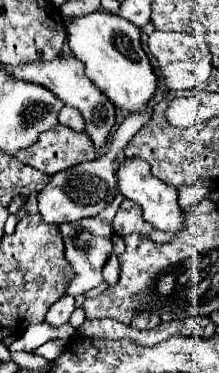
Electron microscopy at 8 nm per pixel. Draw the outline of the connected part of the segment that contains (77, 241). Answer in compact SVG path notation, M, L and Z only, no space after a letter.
M87 217L87 219L81 219L81 221L75 221L75 223L63 223L61 227L61 233L63 233L63 241L65 241L65 259L67 263L71 265L73 269L73 275L69 281L67 281L67 287L65 287L65 295L71 295L71 297L77 297L93 287L99 287L103 283L103 267L113 251L113 229L107 221L99 219L99 217Z

